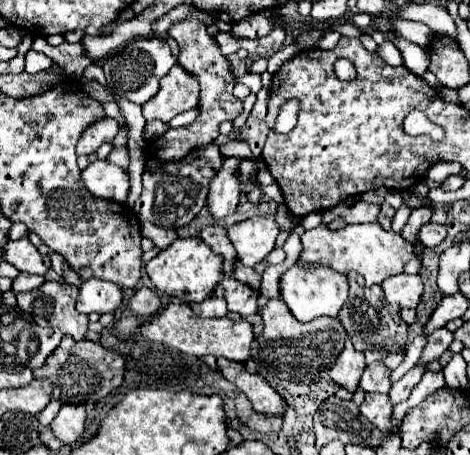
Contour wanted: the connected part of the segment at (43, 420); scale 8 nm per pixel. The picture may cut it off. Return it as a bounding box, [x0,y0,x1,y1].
[39,401,61,425]

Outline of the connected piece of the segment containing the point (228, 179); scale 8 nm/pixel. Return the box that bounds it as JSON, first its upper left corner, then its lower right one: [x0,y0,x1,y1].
[207,157,241,221]

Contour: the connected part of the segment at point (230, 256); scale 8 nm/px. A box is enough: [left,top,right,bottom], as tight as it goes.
[201,225,237,275]

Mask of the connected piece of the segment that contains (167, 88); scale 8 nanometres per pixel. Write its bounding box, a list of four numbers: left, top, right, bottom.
[141,65,199,123]

